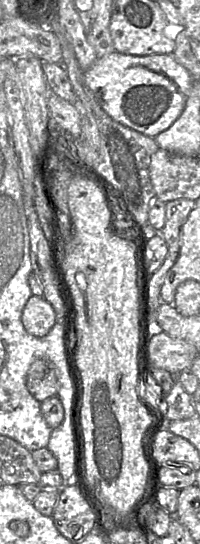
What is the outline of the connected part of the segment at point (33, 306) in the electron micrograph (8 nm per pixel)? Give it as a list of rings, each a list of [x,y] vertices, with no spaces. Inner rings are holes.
[[[32,295],[23,309],[21,321],[27,333],[41,338],[56,324],[57,316],[52,305],[43,296]]]

